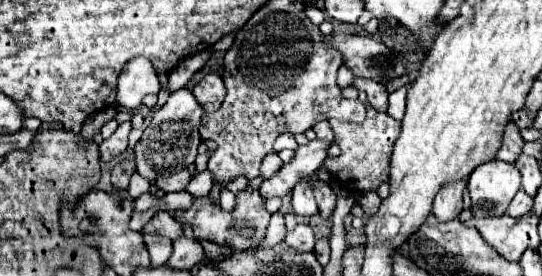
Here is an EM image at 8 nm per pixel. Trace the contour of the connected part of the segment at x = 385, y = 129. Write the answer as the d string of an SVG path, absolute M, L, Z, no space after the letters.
M360 90L358 98L368 110L368 116L360 124L330 120L330 126L334 130L334 136L338 138L338 146L342 154L338 158L327 157L324 161L324 168L340 180L340 184L354 194L376 190L382 182L388 182L388 168L390 168L390 154L396 138L400 136L400 122L394 120L390 114L382 114L374 110L366 98L366 92Z

